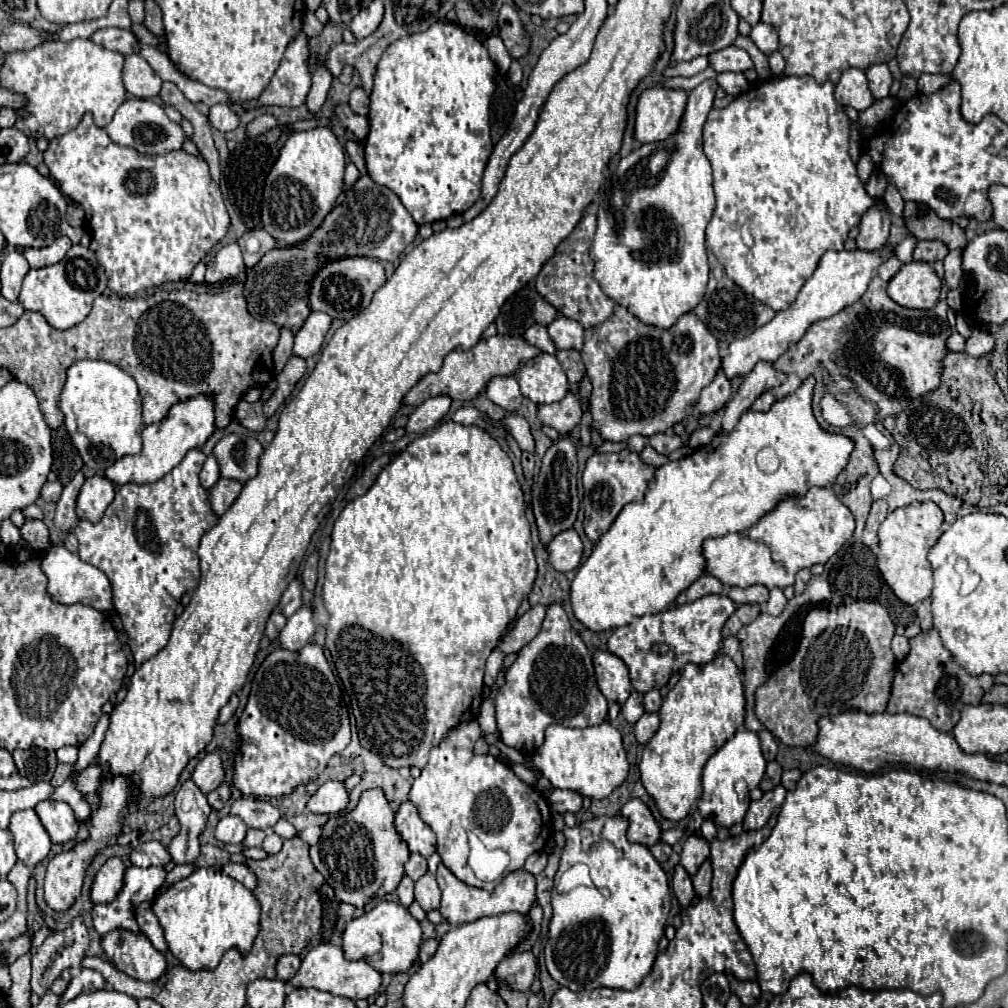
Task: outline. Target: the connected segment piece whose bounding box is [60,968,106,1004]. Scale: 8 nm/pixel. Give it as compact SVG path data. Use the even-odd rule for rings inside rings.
M82 968L82 972L70 980L66 992L60 996L60 1004L68 1002L68 1000L72 1000L72 998L76 998L80 994L88 994L88 992L100 990L104 986L106 986L106 982L104 982L100 972L90 970L90 968Z

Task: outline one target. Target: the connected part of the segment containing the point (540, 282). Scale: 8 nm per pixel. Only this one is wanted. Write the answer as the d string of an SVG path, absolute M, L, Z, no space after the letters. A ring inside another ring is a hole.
M586 212L578 222L578 226L572 230L572 234L558 244L554 256L542 266L536 278L536 290L544 296L544 300L550 302L566 318L580 322L584 328L592 328L604 322L606 318L610 318L616 306L616 302L608 298L602 292L600 284L592 278L594 264L590 260L590 244L592 244L594 232L596 232L596 214Z

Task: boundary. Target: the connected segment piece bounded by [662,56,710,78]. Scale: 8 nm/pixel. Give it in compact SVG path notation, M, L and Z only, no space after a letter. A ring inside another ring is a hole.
M700 56L700 58L694 58L694 60L690 60L690 62L674 64L674 68L672 68L672 66L666 66L666 68L662 70L662 76L668 76L668 78L670 78L670 76L694 76L694 74L706 70L708 66L710 66L708 56Z

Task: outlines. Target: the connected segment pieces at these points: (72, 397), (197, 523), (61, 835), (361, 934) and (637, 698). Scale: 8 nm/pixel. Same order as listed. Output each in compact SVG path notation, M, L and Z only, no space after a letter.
M80 360L66 372L66 384L58 402L64 414L64 428L80 452L84 464L94 472L104 472L126 454L140 454L142 448L142 400L138 386L118 366L104 360Z
M190 450L184 460L168 472L164 478L152 482L152 484L124 484L116 488L116 498L108 506L106 514L100 522L80 520L80 524L74 528L74 534L78 538L78 556L100 568L112 586L112 606L122 618L124 630L130 638L130 648L136 660L136 666L158 654L168 638L174 624L174 612L180 604L180 598L184 592L196 590L196 582L200 580L200 560L198 560L198 544L200 538L216 526L218 518L214 516L208 500L208 492L200 486L198 474L206 460L206 454L202 450Z
M44 800L36 806L36 812L54 844L66 844L76 838L80 822L66 802Z
M378 902L370 912L354 918L342 932L342 950L348 960L366 960L374 970L382 974L406 972L418 958L418 946L422 942L422 928L418 920L398 902Z
M632 692L628 696L628 700L622 704L622 716L634 724L640 716L644 714L644 706L642 706L642 694L640 692Z

